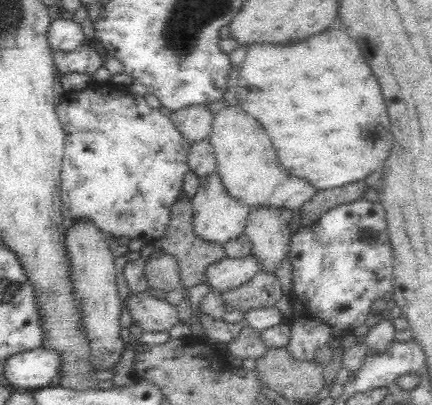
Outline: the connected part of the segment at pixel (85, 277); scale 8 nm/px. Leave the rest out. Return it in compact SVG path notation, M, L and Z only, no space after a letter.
M78 220L66 227L67 254L73 266L72 281L75 281L77 297L81 302L82 324L90 345L91 364L95 370L106 370L115 366L127 344L121 335L119 316L122 301L116 289L116 269L113 253L109 249L106 235L89 220Z

